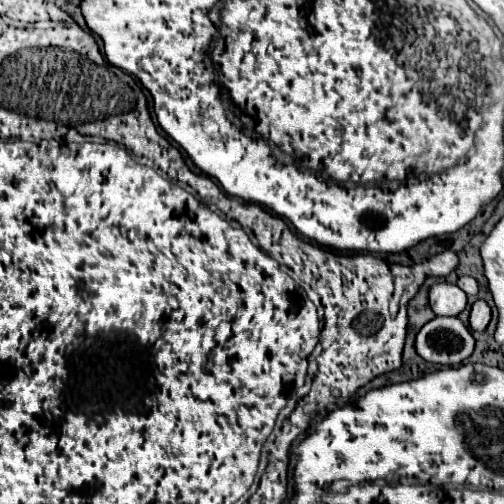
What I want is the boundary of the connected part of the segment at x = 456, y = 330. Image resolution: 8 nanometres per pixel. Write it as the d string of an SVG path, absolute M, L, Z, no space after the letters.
M434 318L416 334L416 352L432 364L458 366L474 352L474 336L460 318Z

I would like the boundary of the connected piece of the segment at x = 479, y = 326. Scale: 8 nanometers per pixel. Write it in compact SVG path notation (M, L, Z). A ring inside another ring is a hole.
M476 300L472 304L472 312L470 312L470 326L472 330L486 330L488 322L490 322L490 306L484 300Z

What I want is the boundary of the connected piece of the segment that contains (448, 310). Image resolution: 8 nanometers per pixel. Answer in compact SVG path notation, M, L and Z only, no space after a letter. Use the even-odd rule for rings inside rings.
M434 284L430 288L430 308L436 316L458 316L466 308L466 294L456 284Z

